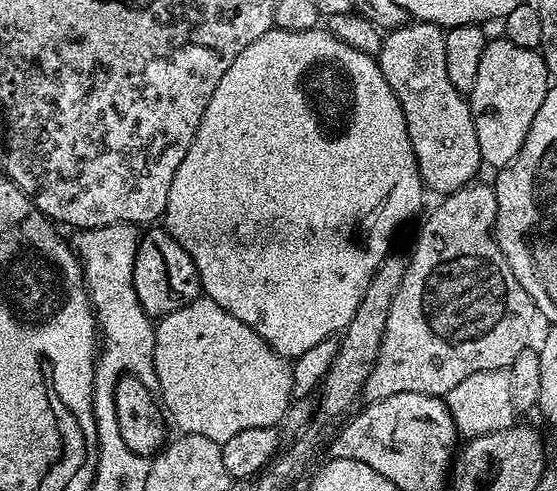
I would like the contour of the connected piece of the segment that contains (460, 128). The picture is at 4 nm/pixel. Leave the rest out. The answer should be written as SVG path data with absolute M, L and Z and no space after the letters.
M411 20L401 28L386 31L377 61L385 80L389 80L389 88L393 88L393 96L397 96L397 104L401 104L401 112L405 116L409 140L424 187L428 191L436 190L439 196L446 196L463 186L472 185L476 181L475 173L479 166L484 165L484 161L481 148L477 144L477 128L473 128L471 103L464 94L457 92L457 88L453 88L449 81L449 71L445 65L444 27L432 22Z

